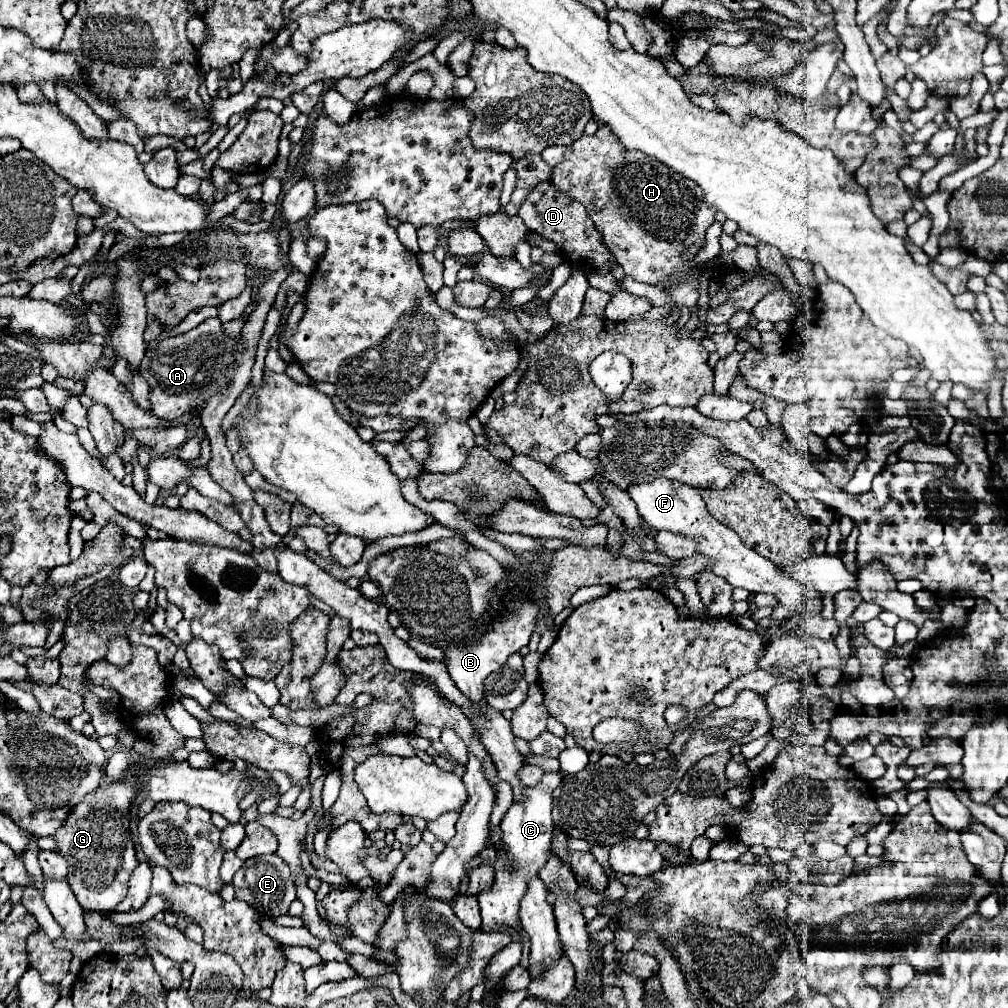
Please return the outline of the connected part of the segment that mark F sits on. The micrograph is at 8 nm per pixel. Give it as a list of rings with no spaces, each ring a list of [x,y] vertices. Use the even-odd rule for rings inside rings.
[[[657,478],[647,484],[635,484],[629,488],[629,496],[637,504],[637,510],[641,518],[655,530],[669,530],[675,534],[691,536],[697,542],[695,552],[703,554],[711,560],[711,570],[725,578],[731,586],[745,588],[749,592],[767,592],[773,594],[779,600],[779,608],[773,610],[773,618],[785,620],[785,618],[799,618],[799,616],[809,616],[809,614],[821,614],[821,594],[815,588],[803,586],[799,580],[783,574],[771,560],[759,556],[755,550],[747,548],[739,536],[729,530],[727,526],[719,524],[715,518],[707,514],[705,502],[699,496],[697,488],[671,482],[667,478]]]

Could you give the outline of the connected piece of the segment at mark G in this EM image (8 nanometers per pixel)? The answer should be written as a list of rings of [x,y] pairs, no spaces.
[[[125,774],[117,782],[103,782],[99,790],[87,794],[83,802],[71,810],[69,818],[65,818],[63,826],[53,836],[57,844],[55,852],[62,854],[71,864],[67,882],[83,910],[113,912],[127,894],[129,876],[139,864],[129,832],[129,812],[139,790],[141,784],[135,774]]]

